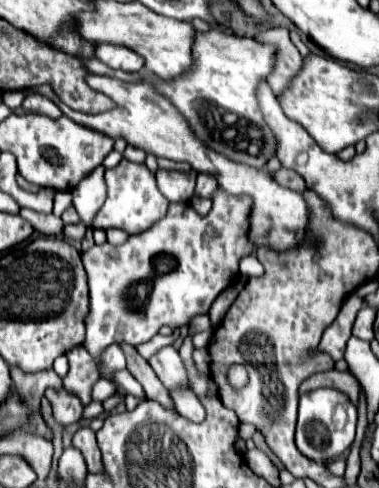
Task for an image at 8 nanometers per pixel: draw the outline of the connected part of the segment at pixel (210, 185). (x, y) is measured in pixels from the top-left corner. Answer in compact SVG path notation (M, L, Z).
M199 174L197 186L195 186L195 196L197 198L213 198L215 192L217 192L217 180L211 174Z

